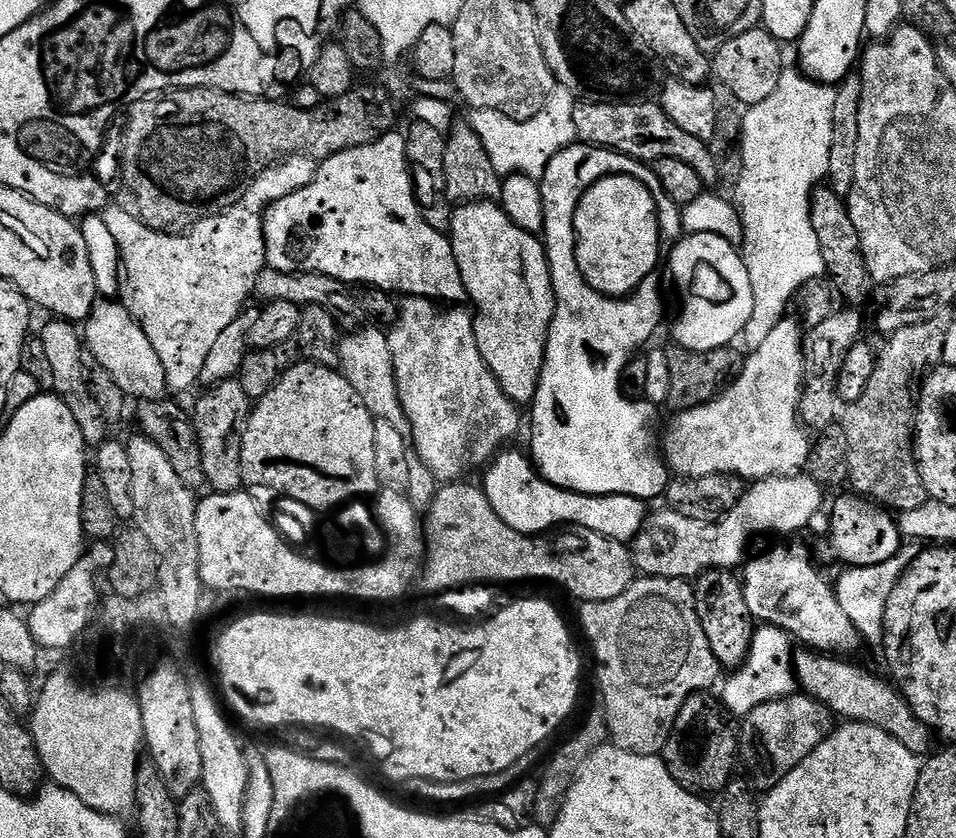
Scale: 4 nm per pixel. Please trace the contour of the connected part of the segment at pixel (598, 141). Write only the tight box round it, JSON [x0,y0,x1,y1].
[574,101,719,186]

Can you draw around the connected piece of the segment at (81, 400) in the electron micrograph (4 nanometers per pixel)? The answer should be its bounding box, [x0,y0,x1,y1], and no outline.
[40,318,110,446]

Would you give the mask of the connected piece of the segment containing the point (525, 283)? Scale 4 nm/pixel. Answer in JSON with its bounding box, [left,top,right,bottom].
[450,202,556,406]

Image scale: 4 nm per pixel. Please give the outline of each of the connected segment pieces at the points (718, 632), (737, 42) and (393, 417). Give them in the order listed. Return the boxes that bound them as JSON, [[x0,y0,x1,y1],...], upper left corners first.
[[693,568,756,670],[711,26,786,106],[340,326,412,438]]

